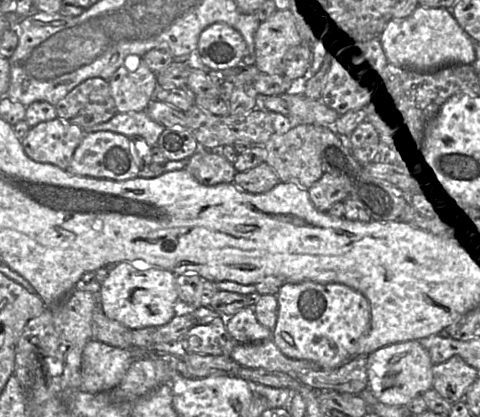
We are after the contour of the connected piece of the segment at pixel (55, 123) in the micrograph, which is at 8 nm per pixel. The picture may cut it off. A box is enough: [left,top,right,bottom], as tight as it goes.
[21,117,85,170]

